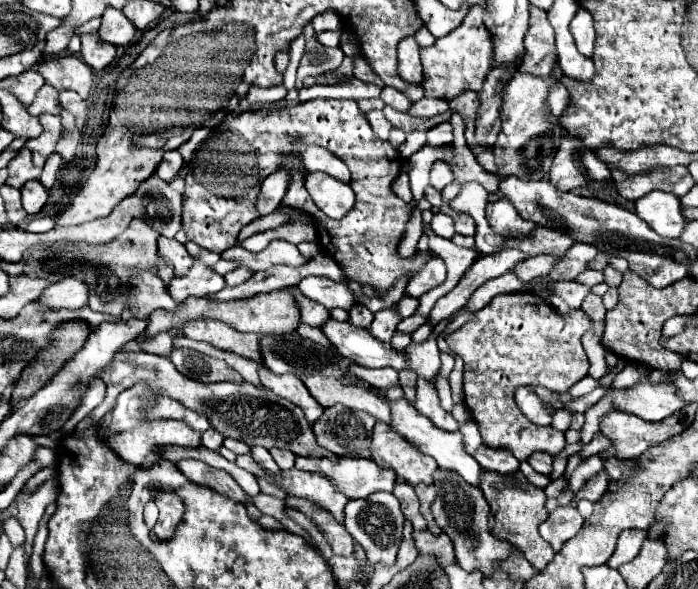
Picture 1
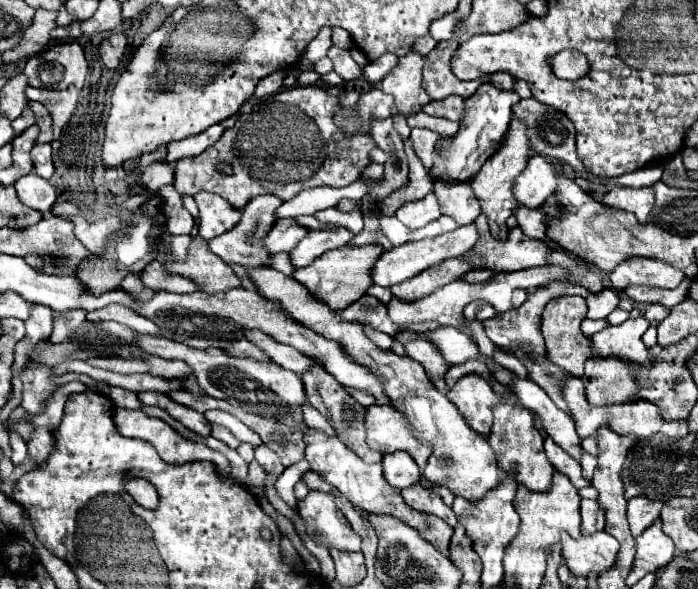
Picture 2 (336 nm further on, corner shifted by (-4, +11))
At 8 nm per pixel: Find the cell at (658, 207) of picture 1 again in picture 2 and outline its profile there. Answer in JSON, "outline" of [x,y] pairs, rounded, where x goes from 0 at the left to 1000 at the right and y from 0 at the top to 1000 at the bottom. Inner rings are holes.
{"outline":[[[874,319],[862,336],[865,346],[883,350],[905,360],[917,377],[926,374],[931,357],[937,353],[937,326],[934,319]]]}

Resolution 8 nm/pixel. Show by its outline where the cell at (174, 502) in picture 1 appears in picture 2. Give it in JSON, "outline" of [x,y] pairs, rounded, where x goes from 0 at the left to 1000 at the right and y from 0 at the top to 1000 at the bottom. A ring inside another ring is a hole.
{"outline":[[[183,812],[181,822],[178,822],[178,832],[192,846],[195,856],[212,862],[212,866],[221,866],[226,859],[226,839],[223,839],[223,829],[212,818],[212,815],[203,815],[203,812]]]}

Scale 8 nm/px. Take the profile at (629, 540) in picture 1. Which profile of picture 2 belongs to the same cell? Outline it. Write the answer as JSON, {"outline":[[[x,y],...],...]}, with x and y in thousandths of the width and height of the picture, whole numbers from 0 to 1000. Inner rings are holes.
{"outline":[[[911,842],[900,849],[900,886],[905,910],[920,907],[943,876],[948,866],[951,852],[946,849],[928,849],[923,842]]]}

